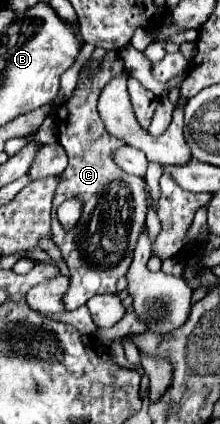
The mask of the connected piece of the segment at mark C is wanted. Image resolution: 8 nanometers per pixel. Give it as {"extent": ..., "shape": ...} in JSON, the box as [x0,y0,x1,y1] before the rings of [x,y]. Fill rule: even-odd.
{"extent":[52,52,146,310],"shape":[[[110,52],[102,62],[100,72],[92,80],[84,80],[76,86],[66,104],[70,114],[66,122],[66,132],[60,132],[58,138],[68,154],[68,168],[60,176],[62,180],[52,206],[52,240],[60,248],[64,262],[70,270],[70,288],[64,296],[66,310],[76,310],[84,306],[94,294],[118,294],[116,284],[126,274],[132,262],[136,242],[146,228],[146,182],[138,176],[122,172],[112,162],[112,150],[120,148],[124,142],[106,132],[96,110],[102,86],[106,86],[116,74],[120,74],[120,70],[124,70],[122,58],[118,56],[118,52]],[[70,198],[80,200],[82,214],[72,230],[64,230],[58,216],[54,214],[58,206]],[[84,256],[90,264],[80,264]]]}

